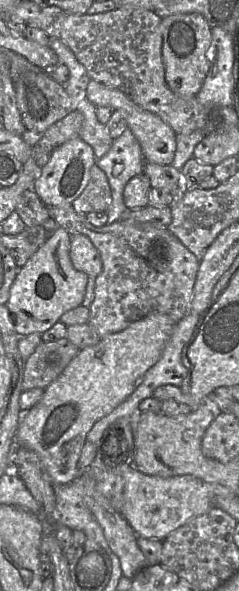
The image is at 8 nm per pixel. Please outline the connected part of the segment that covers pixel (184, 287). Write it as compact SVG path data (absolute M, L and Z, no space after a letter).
M71 205L48 208L60 227L71 236L87 236L100 253L102 271L95 280L89 324L101 338L121 332L150 314L166 314L178 322L191 311L200 261L167 228L142 228L126 218L96 227Z

